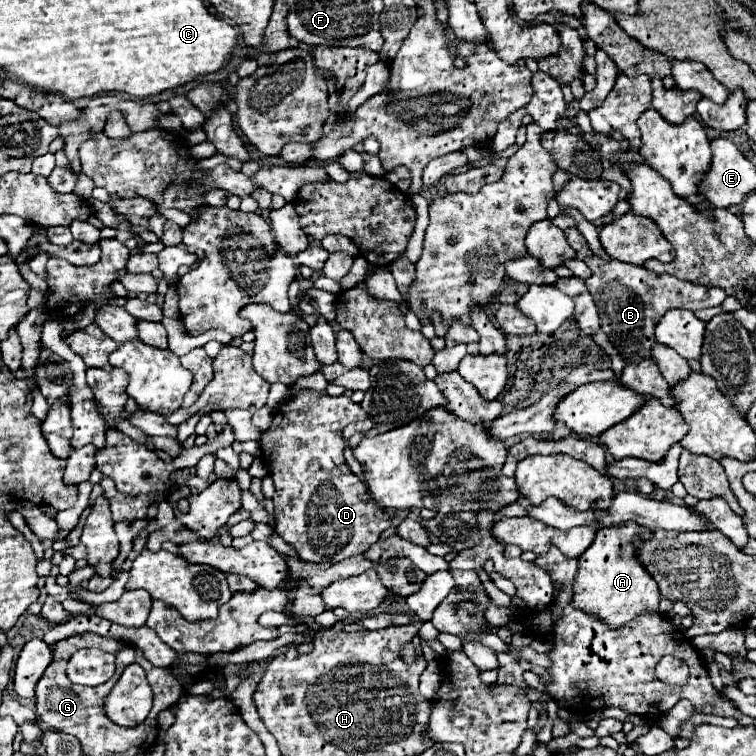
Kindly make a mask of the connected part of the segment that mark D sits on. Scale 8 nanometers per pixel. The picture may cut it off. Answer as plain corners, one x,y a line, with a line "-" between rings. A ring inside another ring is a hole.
300,390
296,392
288,402
278,406
278,412
272,420
272,426
262,434
260,444
262,452
266,456
266,464
270,468
276,492
274,492
274,516
276,526
274,532
282,536
302,560
310,562
326,562
334,564
344,558
350,558
354,554
366,552
374,542
378,542
380,534
390,528
390,516
370,502
368,490
362,484
358,476
350,472
350,468
344,462
344,438
342,430
350,422
366,420
368,414
360,408
360,404
354,404
348,396
328,396
326,392
312,392
312,390

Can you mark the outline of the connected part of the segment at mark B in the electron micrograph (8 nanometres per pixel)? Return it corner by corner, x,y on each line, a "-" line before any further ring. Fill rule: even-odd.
598,256
586,258
586,264
594,272
586,286
590,294
594,296
594,302
598,306
600,324
614,348
622,354
624,360
630,360
632,356
626,354
638,354
640,358
652,360
652,346
654,346
654,328
656,322
672,308
684,308
684,310
700,310
700,308
712,308
720,306
726,298
726,292
722,288
708,288
698,286
686,280
678,280
670,274
658,276
654,272
646,272
642,266
626,264
620,260
602,260

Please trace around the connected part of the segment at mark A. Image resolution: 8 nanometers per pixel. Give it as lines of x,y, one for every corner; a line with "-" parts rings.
628,522
624,526
600,528
590,548
578,558
580,566
572,586
574,590
572,606
576,606
578,610
582,608
584,612
596,616
598,620
606,622
610,628
620,628
644,612
650,612
650,614
660,612
658,584
652,580
652,576
644,570
644,566
638,562
634,554
632,536
636,534
642,536
644,540
650,538
650,532
638,526
636,522

